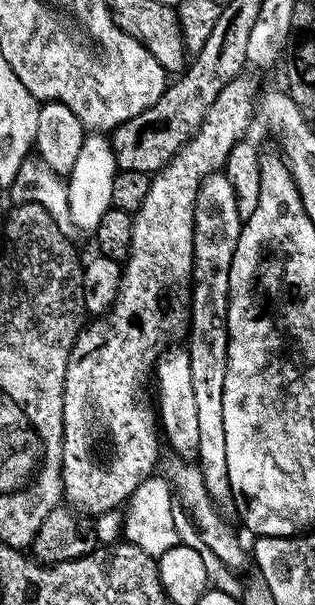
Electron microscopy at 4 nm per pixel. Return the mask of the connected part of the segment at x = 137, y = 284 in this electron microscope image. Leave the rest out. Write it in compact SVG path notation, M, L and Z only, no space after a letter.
M240 75L226 84L218 92L218 100L210 104L206 120L200 129L188 139L183 148L171 160L151 175L149 191L139 211L132 220L132 239L130 252L122 266L120 287L116 302L110 313L85 325L72 349L72 355L66 368L66 384L62 404L62 480L64 481L64 498L71 509L84 516L99 516L108 510L123 507L132 493L153 473L156 457L162 448L154 418L140 407L136 393L140 385L149 380L156 365L158 351L161 349L160 337L164 330L160 325L164 318L160 315L160 301L171 286L180 286L192 277L194 260L194 208L200 186L210 175L225 169L228 153L245 141L248 125L254 118L254 94L252 82L248 76Z

